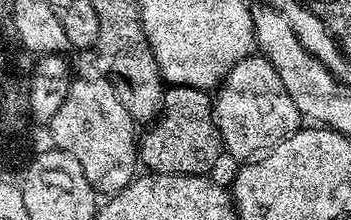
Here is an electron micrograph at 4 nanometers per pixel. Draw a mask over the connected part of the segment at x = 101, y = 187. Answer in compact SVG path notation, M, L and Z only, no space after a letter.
M94 66L71 79L68 98L64 98L64 106L56 110L48 125L50 136L54 139L53 147L72 154L80 162L84 178L98 194L124 190L124 186L128 186L139 175L139 137L136 132L134 136L134 128L136 122L128 110L124 110L124 102L116 98L112 82L108 82L108 78Z

